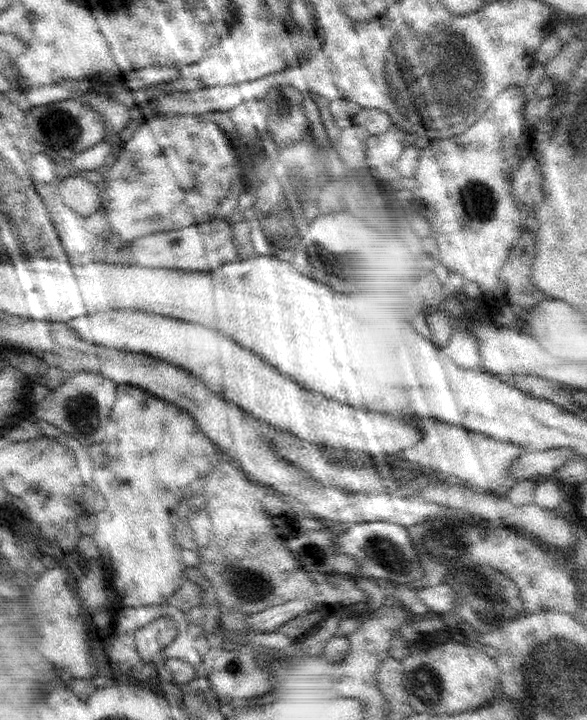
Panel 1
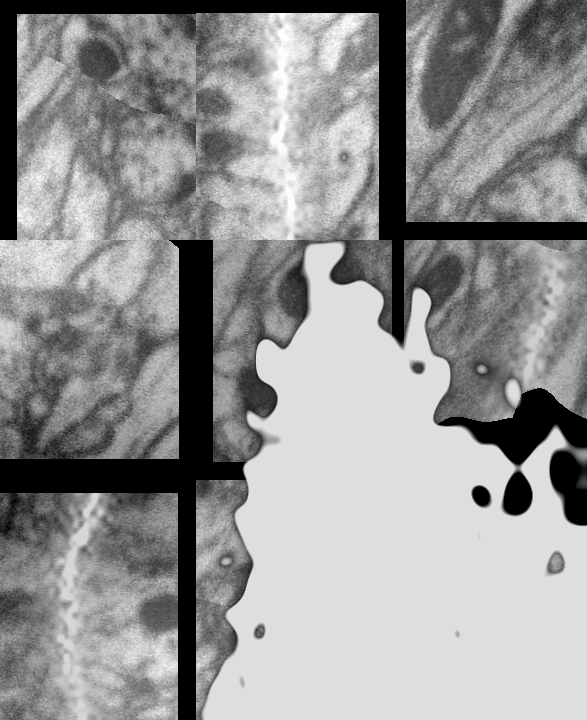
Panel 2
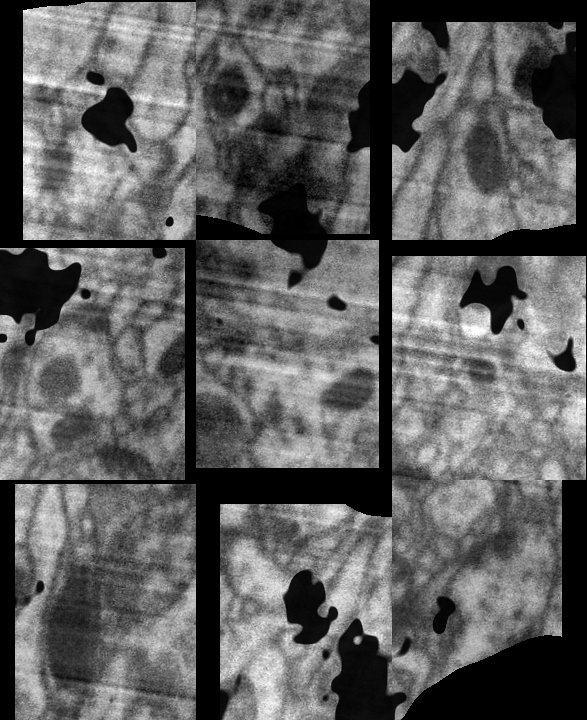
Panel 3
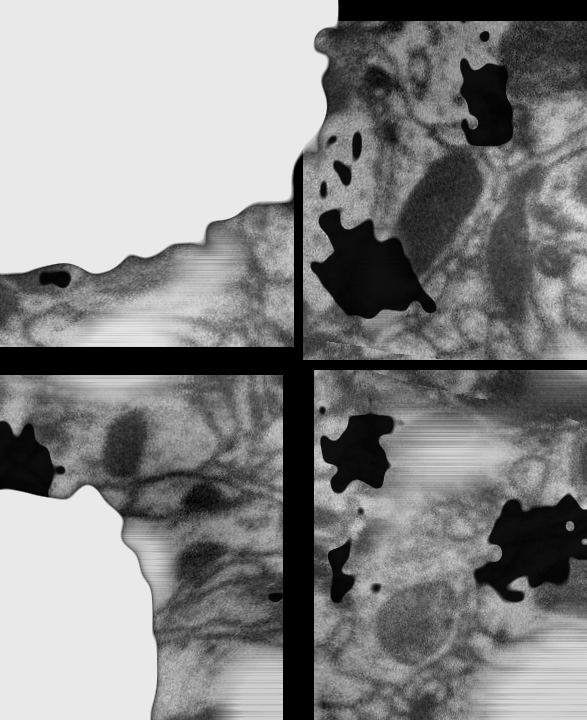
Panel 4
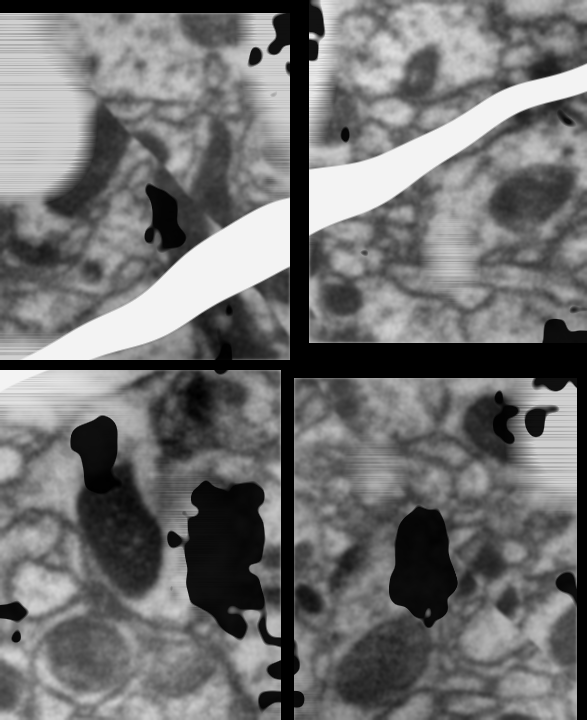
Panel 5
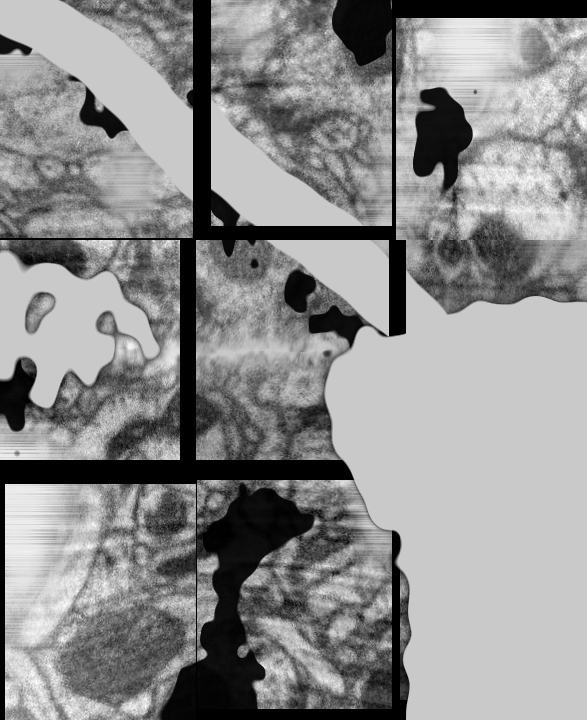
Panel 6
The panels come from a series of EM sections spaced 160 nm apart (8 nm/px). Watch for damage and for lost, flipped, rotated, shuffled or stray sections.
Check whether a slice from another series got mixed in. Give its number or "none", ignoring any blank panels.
6

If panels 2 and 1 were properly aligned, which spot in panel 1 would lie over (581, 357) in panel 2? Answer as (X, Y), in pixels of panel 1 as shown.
(19, 295)

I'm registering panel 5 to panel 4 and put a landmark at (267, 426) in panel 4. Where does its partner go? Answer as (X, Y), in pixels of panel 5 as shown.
(574, 35)

